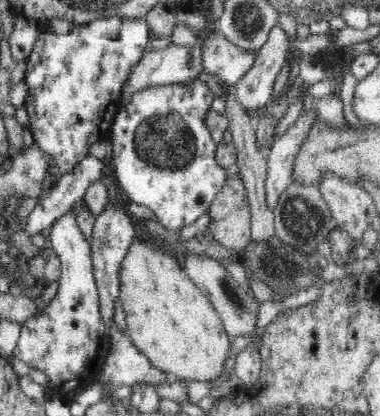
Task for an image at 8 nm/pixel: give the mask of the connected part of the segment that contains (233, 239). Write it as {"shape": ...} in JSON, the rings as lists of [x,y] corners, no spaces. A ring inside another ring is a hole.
{"shape":[[[240,175],[227,178],[221,192],[215,195],[207,211],[211,220],[208,226],[209,232],[213,234],[213,238],[225,246],[232,255],[238,257],[244,248],[248,246],[250,240],[251,214],[247,189]]]}

